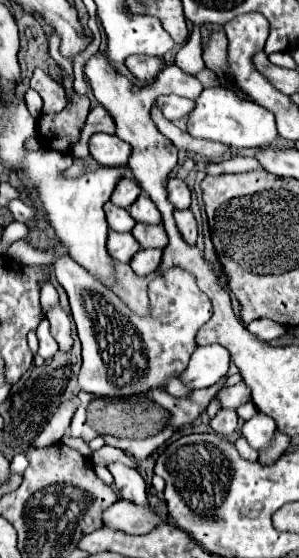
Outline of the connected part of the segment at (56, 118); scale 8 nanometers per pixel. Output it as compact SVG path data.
M74 94L72 106L64 108L58 114L42 114L38 118L38 134L41 139L46 138L46 146L58 152L70 152L70 146L78 142L80 130L86 122L90 110L90 100L80 98Z

